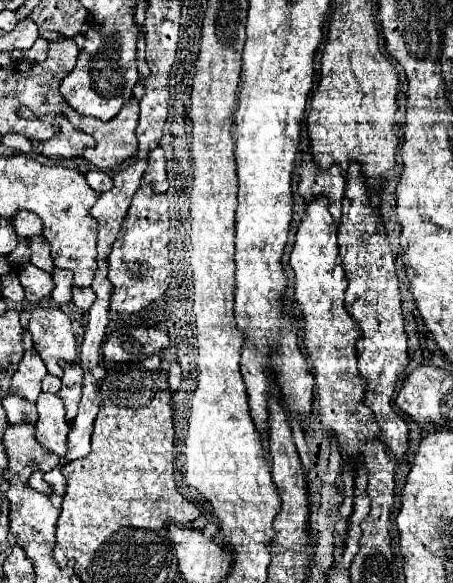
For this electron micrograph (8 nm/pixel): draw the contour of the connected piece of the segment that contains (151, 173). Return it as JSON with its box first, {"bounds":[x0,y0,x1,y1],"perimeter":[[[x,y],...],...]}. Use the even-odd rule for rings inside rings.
{"bounds":[144,147,168,193],"perimeter":[[[156,147],[154,151],[150,151],[148,167],[144,171],[144,179],[152,185],[152,189],[156,193],[166,193],[166,189],[168,189],[164,163],[166,163],[166,159],[164,159],[164,149],[162,147]]]}

